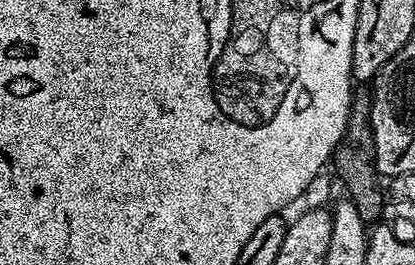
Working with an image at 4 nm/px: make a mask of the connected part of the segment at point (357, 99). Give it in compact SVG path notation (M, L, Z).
M359 83L354 86L351 90L351 110L349 111L349 115L347 116L347 126L345 127L345 131L343 132L343 137L339 141L339 146L335 148L335 156L333 158L333 166L335 165L335 173L334 176L337 178L339 176L339 181L341 184L344 185L345 188L347 188L346 196L350 199L351 202L354 203L354 205L357 207L357 215L361 215L361 219L368 223L375 223L382 218L383 215L383 206L385 204L385 193L383 197L383 193L381 190L379 190L379 184L381 184L381 178L379 176L378 171L375 170L375 140L373 139L373 131L371 130L371 99L372 99L373 93L370 88L366 84Z

